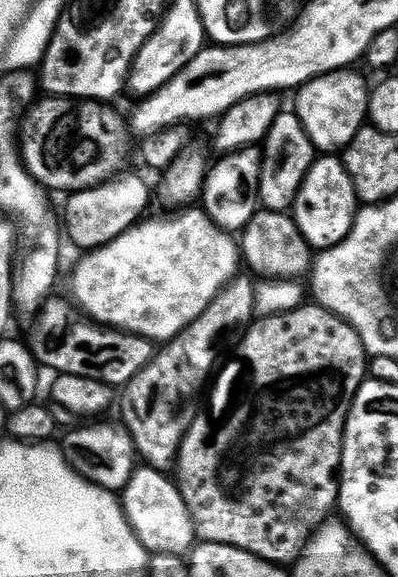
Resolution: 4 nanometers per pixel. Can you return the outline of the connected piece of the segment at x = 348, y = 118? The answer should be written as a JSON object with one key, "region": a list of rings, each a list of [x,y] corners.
{"region":[[[342,69],[330,71],[328,75],[319,75],[296,92],[295,114],[301,119],[318,152],[340,152],[355,137],[355,133],[366,126],[371,87],[368,82],[365,84],[359,72],[353,70],[357,69]]]}

